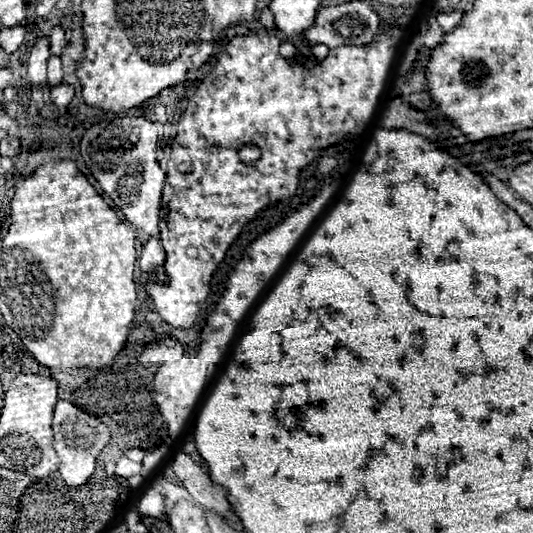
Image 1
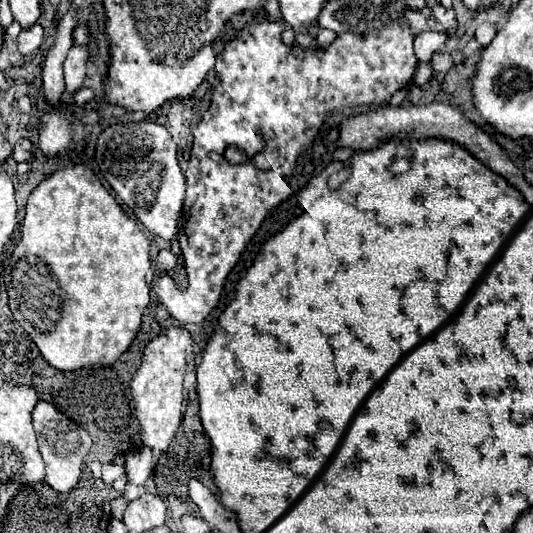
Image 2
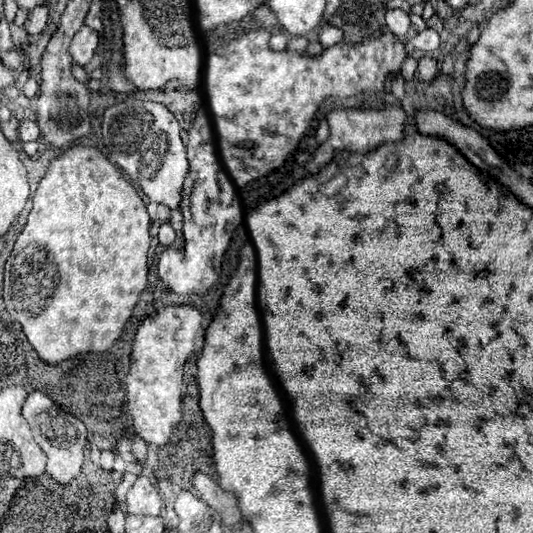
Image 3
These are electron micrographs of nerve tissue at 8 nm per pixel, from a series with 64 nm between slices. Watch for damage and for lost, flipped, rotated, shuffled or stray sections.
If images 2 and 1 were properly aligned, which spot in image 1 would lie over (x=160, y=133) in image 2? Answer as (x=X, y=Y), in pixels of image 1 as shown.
(x=143, y=127)

